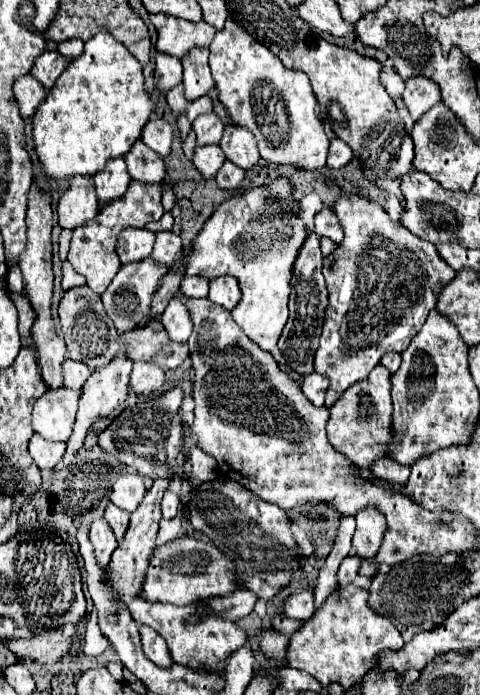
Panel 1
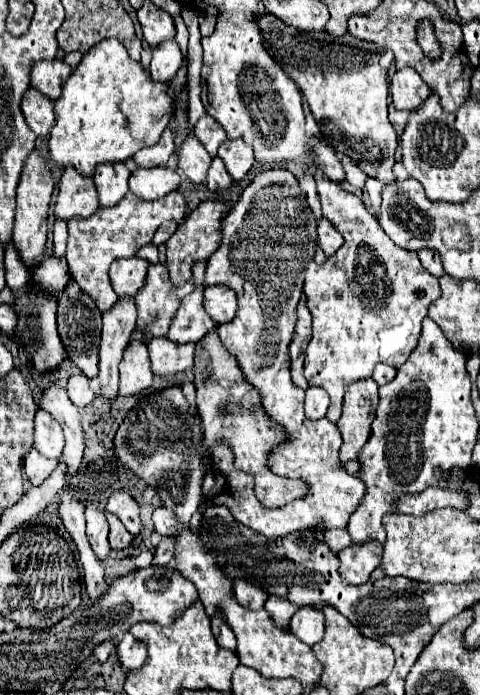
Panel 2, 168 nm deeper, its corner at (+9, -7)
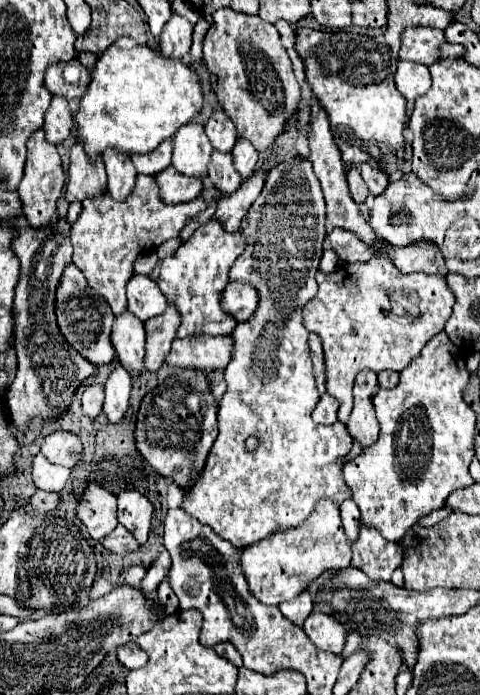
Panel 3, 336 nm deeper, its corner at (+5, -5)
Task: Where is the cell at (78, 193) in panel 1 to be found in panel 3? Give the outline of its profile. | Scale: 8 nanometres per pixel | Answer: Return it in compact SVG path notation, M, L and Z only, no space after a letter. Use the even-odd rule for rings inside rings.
M75 143L71 149L71 165L69 165L69 183L65 189L65 199L69 203L83 201L87 197L101 197L105 193L107 175L103 159L89 159L83 151L81 143Z

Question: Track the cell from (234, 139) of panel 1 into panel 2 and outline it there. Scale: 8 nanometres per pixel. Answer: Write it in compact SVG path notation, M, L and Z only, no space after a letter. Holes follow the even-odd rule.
M227 139L221 147L219 147L219 157L223 159L229 175L239 183L249 169L253 167L255 159L253 159L253 147L247 145L241 139Z

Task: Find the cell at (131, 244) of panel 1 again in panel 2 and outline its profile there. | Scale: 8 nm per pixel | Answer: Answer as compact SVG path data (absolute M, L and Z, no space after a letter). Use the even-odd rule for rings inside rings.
M139 257L121 259L121 261L117 259L109 271L115 293L119 297L133 297L135 299L139 289L145 285L147 267L149 267L149 263Z

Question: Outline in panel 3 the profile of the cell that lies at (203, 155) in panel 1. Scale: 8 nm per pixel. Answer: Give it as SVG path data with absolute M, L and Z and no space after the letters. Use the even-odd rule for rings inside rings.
M187 123L173 137L173 167L189 177L207 177L213 147L199 123Z

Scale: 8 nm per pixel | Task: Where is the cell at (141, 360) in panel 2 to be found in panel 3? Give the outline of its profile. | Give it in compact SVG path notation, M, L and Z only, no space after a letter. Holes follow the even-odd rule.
M129 311L123 315L115 317L113 331L111 331L111 341L121 355L121 365L131 373L131 375L141 375L145 373L143 369L143 357L145 357L145 329L143 323Z

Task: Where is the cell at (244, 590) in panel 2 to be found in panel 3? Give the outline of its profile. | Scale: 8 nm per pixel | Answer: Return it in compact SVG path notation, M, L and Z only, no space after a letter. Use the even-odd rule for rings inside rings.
M329 499L319 501L315 511L295 529L279 531L259 543L243 549L241 567L249 583L251 595L265 605L279 605L297 597L319 573L327 569L347 567L351 563L351 547L339 517L339 507Z

